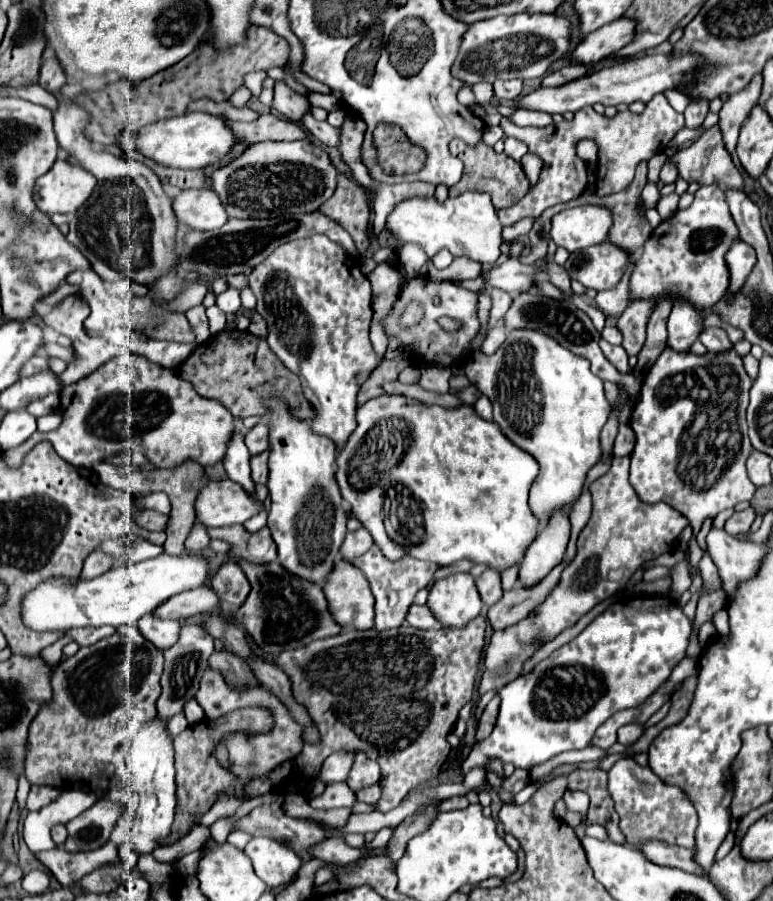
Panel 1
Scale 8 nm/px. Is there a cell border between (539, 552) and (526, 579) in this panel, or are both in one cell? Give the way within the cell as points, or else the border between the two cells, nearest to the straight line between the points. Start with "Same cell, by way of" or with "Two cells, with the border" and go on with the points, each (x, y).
Same cell, by way of (534, 564)

